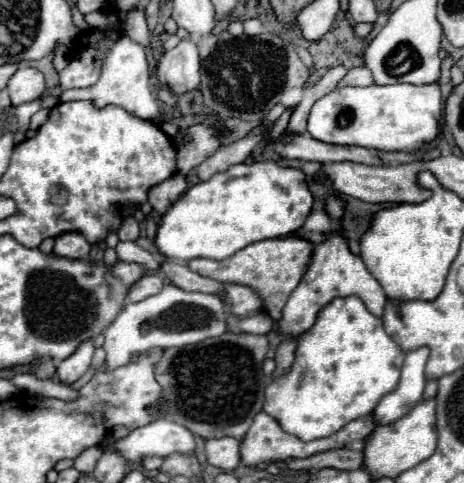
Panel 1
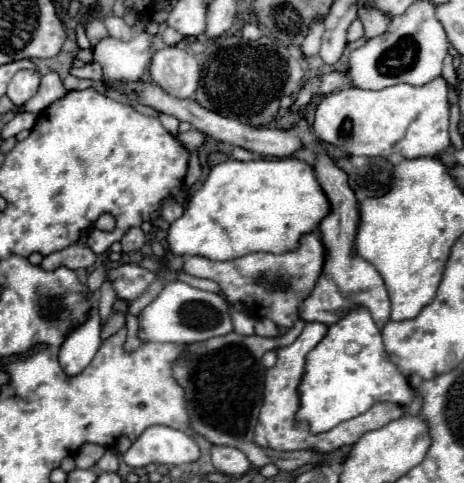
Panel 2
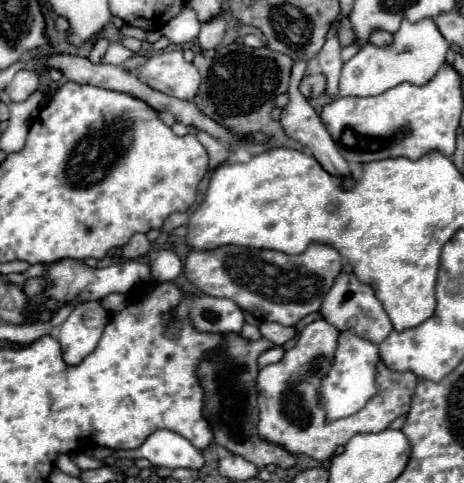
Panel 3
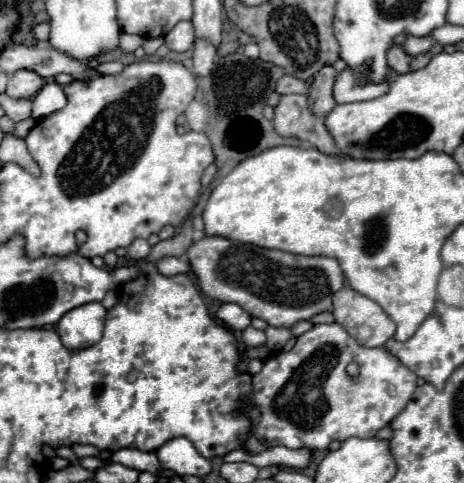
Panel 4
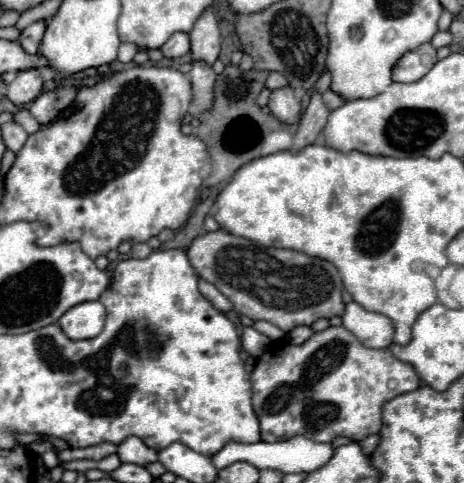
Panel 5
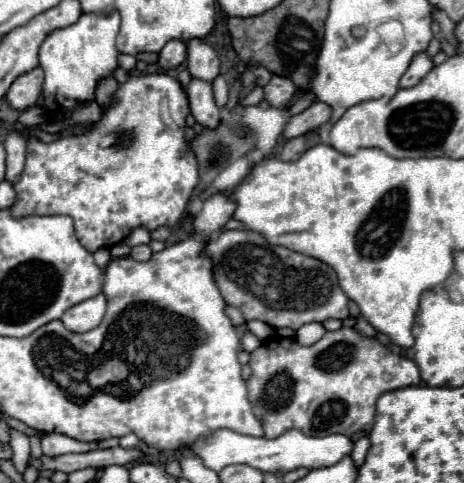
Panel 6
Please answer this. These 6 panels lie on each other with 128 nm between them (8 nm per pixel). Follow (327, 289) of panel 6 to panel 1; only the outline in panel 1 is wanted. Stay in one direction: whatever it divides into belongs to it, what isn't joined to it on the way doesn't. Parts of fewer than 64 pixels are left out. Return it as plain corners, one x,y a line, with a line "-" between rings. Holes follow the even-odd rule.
290,236
290,238
274,238
274,240
262,240
256,244
250,244
236,252
230,258
224,260
208,260
208,258
194,258
190,260
190,270
214,278
218,282
234,282
234,284
246,284
260,292
264,300
264,310
272,320
280,318
280,310
290,296
290,292
298,286
302,274
308,268
310,262
310,244
302,238

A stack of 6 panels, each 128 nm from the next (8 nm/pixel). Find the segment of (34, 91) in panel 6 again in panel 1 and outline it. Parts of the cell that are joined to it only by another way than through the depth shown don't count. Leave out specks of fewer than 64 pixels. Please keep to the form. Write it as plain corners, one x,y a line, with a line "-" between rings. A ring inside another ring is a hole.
30,66
18,68
16,74
8,82
8,92
10,92
14,106
38,100
44,90
46,90
44,74
36,68
30,68

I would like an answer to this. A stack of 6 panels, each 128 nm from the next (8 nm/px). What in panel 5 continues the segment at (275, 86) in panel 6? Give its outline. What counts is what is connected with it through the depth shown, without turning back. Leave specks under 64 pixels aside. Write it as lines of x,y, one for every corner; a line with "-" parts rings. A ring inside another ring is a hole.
290,86
274,90
270,94
268,108
270,108
272,116
284,124
298,124
300,122
302,106
300,106
300,100
294,96
294,90

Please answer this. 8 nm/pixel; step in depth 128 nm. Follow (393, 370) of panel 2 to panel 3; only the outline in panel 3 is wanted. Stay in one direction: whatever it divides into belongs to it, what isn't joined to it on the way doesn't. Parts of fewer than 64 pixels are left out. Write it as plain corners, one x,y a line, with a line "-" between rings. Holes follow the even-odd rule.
342,330
338,336
338,348
332,362
332,368
324,376
320,384
320,406
326,412
326,420
338,420
356,414
360,408
366,406
366,402
376,396
376,366
380,362
378,346
362,336
356,336
354,332

